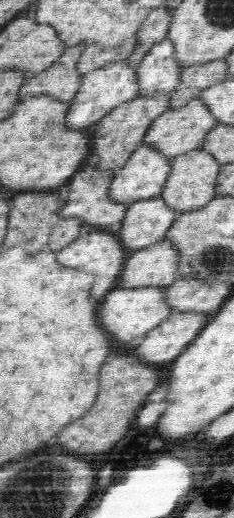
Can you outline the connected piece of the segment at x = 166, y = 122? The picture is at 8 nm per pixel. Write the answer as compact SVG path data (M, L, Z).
M199 97L189 100L189 103L174 108L168 109L149 127L145 133L141 145L157 147L157 150L161 150L167 158L172 159L175 156L184 154L191 151L193 148L199 148L203 144L203 139L208 135L209 131L218 125L215 116L209 111L209 107L205 106L204 99Z

